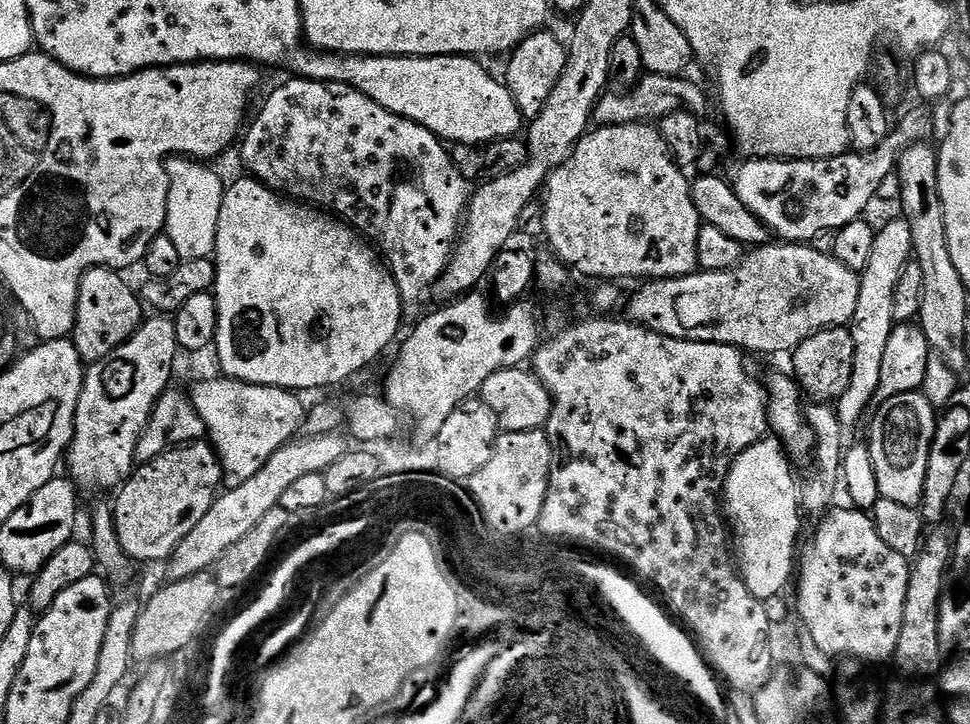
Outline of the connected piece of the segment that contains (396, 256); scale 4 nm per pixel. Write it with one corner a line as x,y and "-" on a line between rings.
292,78
289,84
274,89
269,94
264,109
257,114
256,121
251,124
252,121
247,125
242,136
242,143
239,145
239,148
241,147
240,156
244,159
245,166
252,171
249,173
261,184
268,185
269,188
283,194
285,197
295,198
297,201
307,202
309,205
319,206
324,210
331,210
337,217
347,221
357,233
367,237
378,249
383,263
388,271
392,273
394,282
398,286
400,300
404,303
404,320
408,322
410,320
412,320
411,322
419,321
422,311
420,312
420,308
416,304
422,303
427,298
428,292
430,296
430,293
436,287
436,283
440,280
440,275
448,269
448,263
452,257
452,252
456,248
456,242
460,235
462,221
468,211
468,201
470,199
470,187
468,188
467,182
464,181
459,166
452,161
451,154
447,152
449,149
446,147
445,141
439,140
434,133
423,128
421,124
410,122
398,114
390,114
390,110
378,106
378,102
370,102
370,98
366,98
366,94
362,94
350,86
345,84
323,84
320,80
306,80
303,78

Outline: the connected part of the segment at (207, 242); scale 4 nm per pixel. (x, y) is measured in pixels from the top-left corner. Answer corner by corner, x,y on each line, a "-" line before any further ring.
172,158
167,161
168,205
166,235
178,249
181,261
209,258
215,253
218,238
218,214
222,214
222,198
226,187
218,173
204,162
192,158

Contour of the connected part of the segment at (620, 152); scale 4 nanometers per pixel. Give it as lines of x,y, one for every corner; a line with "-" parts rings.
623,124
622,126
596,126
585,134
576,144
575,150
548,175
546,187
542,192
544,205
544,230
543,239
548,239
548,244
553,248
555,259
568,265
573,273
581,272
595,282
621,282
620,280
636,280
647,282
649,280
669,280
675,276
688,276
698,268
698,234
702,221
698,214
698,206
694,206
692,185
685,169
679,168
676,159
670,154
666,142
662,138
659,127
647,124

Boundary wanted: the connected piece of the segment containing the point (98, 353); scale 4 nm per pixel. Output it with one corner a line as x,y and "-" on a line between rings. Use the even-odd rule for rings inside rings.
91,268
80,279
78,302
76,303
76,321
70,337
85,365
97,364
106,358
118,346
122,346
140,329
142,300
136,292
123,280
121,273
114,268

